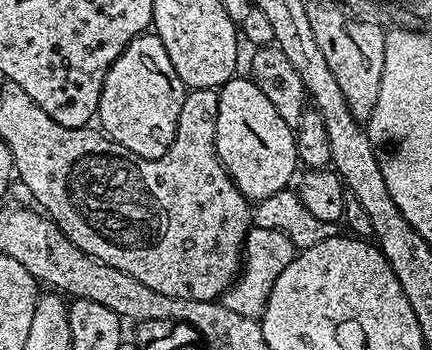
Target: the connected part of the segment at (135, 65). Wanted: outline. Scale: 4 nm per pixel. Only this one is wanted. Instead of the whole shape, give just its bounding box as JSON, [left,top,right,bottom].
[98,31,185,161]

